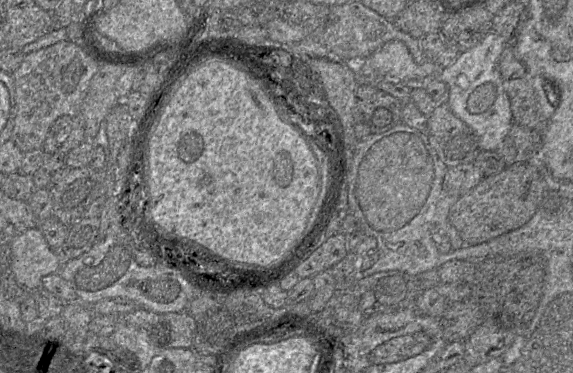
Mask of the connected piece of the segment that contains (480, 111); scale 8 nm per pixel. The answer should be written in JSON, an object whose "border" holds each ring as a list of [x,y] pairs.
{"border":[[[491,30],[477,45],[461,52],[451,65],[441,69],[438,74],[438,79],[449,89],[447,105],[475,132],[482,151],[497,151],[514,123],[510,100],[499,71],[504,39]]]}

